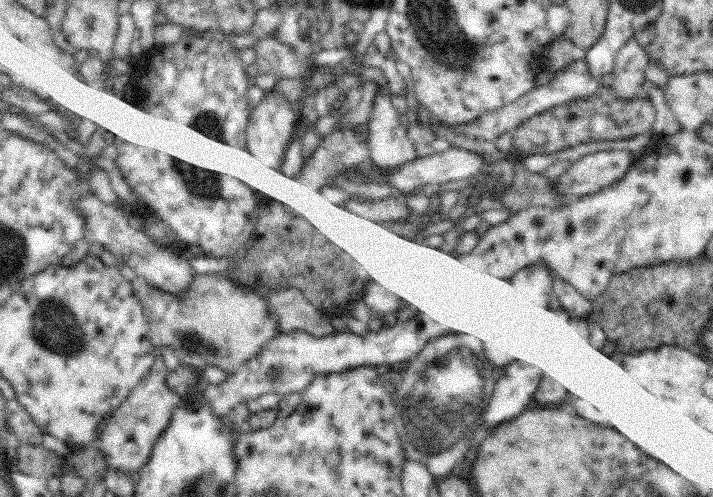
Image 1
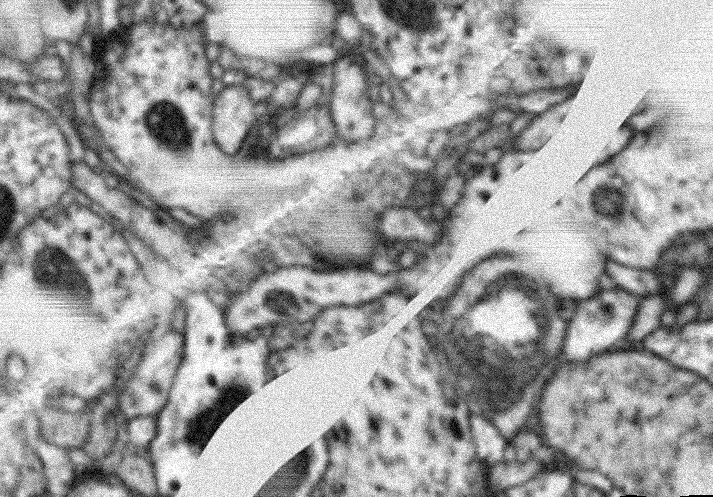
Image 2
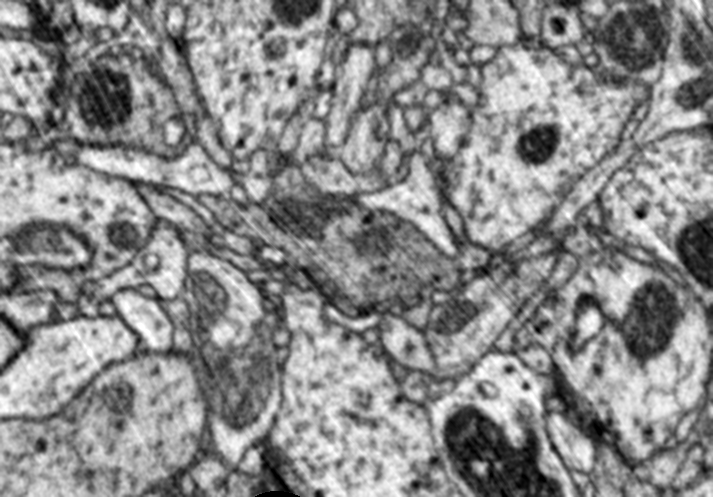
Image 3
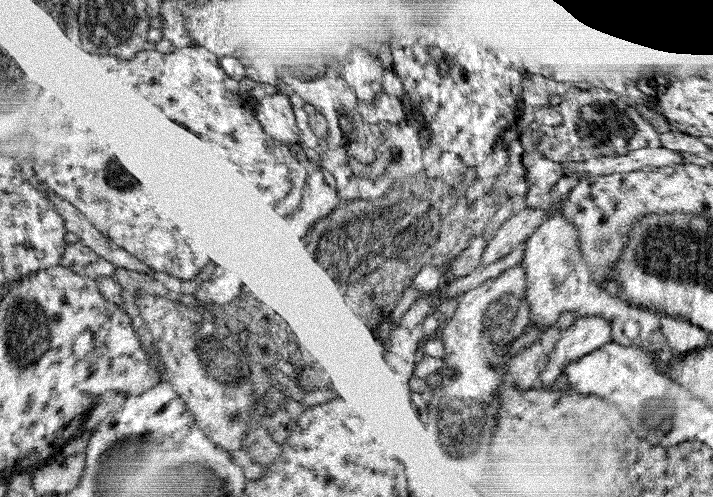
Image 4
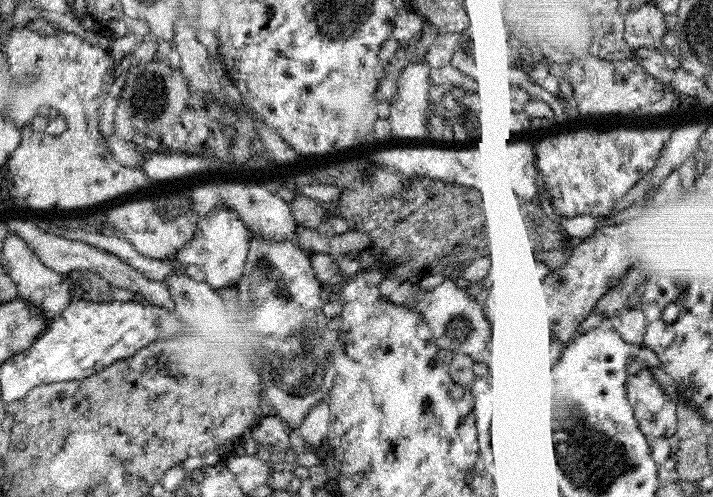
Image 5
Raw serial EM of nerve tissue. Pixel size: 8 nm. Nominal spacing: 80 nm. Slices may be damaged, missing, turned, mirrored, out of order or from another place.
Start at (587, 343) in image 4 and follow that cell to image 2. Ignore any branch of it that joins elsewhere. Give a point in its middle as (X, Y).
(601, 323)

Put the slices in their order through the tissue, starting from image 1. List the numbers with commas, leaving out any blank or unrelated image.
1, 2, 5, 3, 4

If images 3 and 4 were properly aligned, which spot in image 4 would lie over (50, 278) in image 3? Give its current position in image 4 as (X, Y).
(673, 305)

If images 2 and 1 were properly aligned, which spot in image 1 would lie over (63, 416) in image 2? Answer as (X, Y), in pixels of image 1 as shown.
(45, 452)

